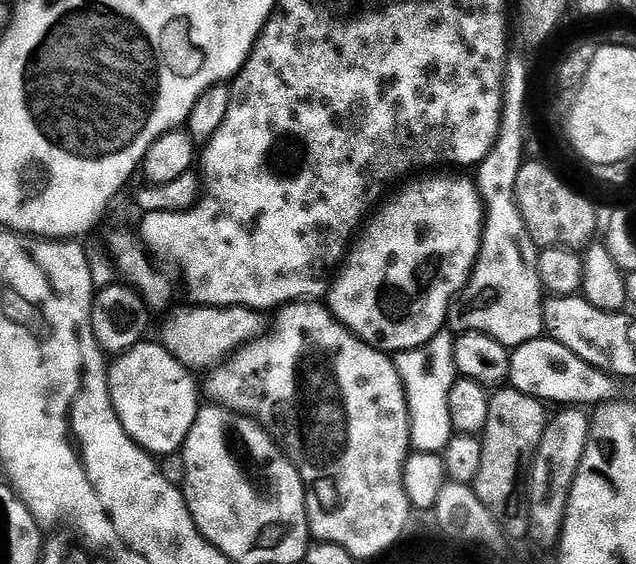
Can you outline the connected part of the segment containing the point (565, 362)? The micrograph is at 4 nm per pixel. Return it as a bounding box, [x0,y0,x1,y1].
[509,337,615,407]

